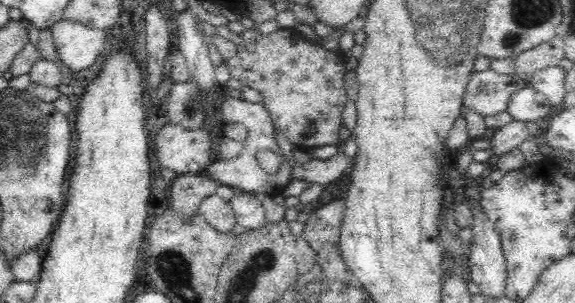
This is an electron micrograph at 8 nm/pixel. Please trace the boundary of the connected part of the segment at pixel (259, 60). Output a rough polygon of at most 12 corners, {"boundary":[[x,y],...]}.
{"boundary":[[294,28],[225,61],[294,146],[339,140],[342,55]]}

